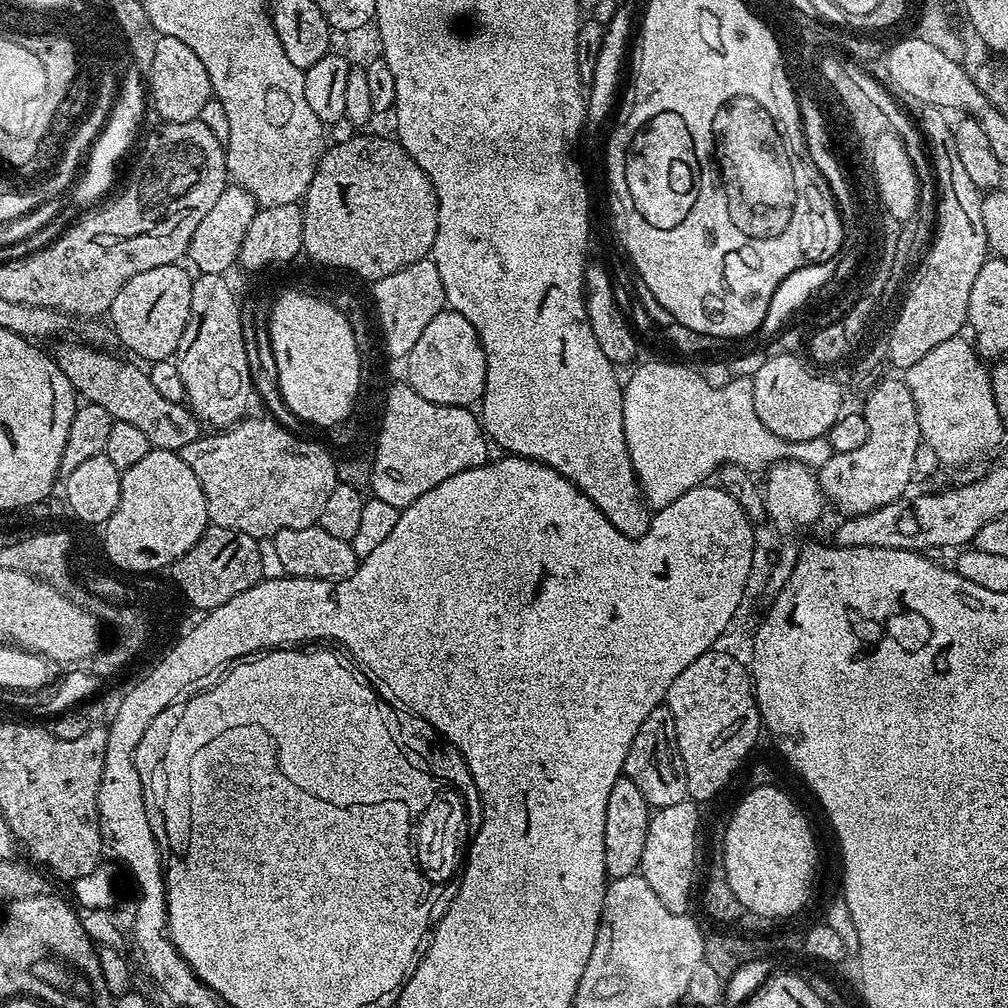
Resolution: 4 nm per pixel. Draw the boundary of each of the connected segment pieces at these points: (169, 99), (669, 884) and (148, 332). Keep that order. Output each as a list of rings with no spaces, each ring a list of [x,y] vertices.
[[[157,35],[154,46],[154,62],[150,62],[150,70],[146,73],[146,88],[150,93],[150,104],[156,107],[161,121],[190,122],[197,119],[208,100],[213,99],[210,74],[206,74],[206,66],[202,66],[202,58],[186,46],[186,42],[178,42],[173,36]]]
[[[691,799],[678,802],[678,806],[657,808],[651,813],[646,834],[646,847],[642,849],[642,862],[639,875],[646,878],[650,890],[658,894],[658,902],[679,916],[689,911],[688,903],[692,900],[692,879],[696,876],[696,831],[700,828],[700,812]]]
[[[179,263],[166,266],[154,266],[154,270],[146,270],[134,274],[122,290],[118,290],[118,298],[114,298],[110,319],[116,336],[133,352],[133,357],[144,362],[169,359],[177,351],[179,340],[186,330],[191,317],[191,286],[193,273],[180,268]]]

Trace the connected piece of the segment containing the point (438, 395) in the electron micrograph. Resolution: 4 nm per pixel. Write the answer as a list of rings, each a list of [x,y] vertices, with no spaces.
[[[445,310],[436,315],[426,325],[426,330],[422,330],[418,343],[414,345],[414,350],[410,350],[410,354],[406,357],[407,364],[406,382],[415,392],[422,394],[422,398],[426,398],[430,402],[472,406],[483,397],[484,383],[486,382],[486,354],[484,347],[480,344],[480,335],[470,322],[466,322],[466,318],[462,318],[462,314]]]

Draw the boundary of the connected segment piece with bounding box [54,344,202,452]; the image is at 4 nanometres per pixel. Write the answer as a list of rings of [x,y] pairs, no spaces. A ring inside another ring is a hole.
[[[60,344],[54,351],[54,359],[62,374],[66,374],[73,388],[87,403],[102,406],[110,410],[113,420],[130,422],[130,426],[142,430],[153,448],[179,452],[182,446],[190,446],[190,442],[200,439],[202,424],[191,409],[162,398],[151,384],[147,371],[139,368],[139,363],[123,360],[112,352],[91,348],[88,344]]]

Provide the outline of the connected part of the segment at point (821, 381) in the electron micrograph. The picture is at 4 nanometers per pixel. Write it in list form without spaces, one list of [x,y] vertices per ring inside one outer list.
[[[799,355],[769,356],[756,376],[751,378],[754,410],[766,426],[783,440],[819,440],[827,437],[834,422],[842,414],[840,388],[824,376],[808,372]]]

